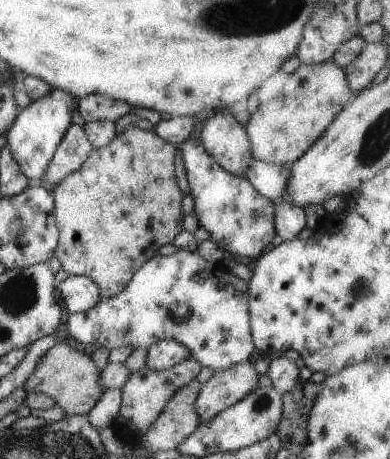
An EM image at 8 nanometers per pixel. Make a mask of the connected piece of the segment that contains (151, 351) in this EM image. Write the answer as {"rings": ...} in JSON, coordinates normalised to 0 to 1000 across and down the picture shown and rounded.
{"rings":[[[405,741],[377,760],[374,800],[415,808],[454,797],[474,780],[490,778],[490,767],[469,749],[446,741]]]}

